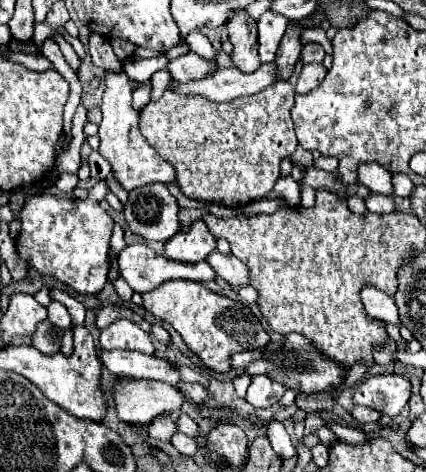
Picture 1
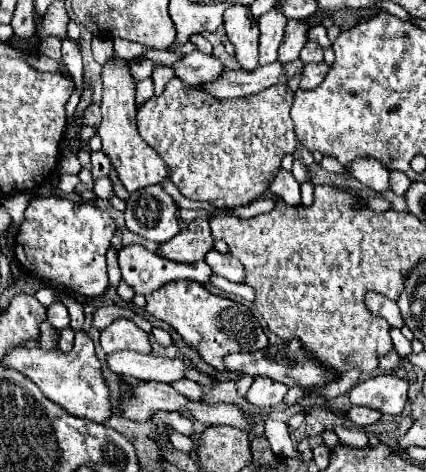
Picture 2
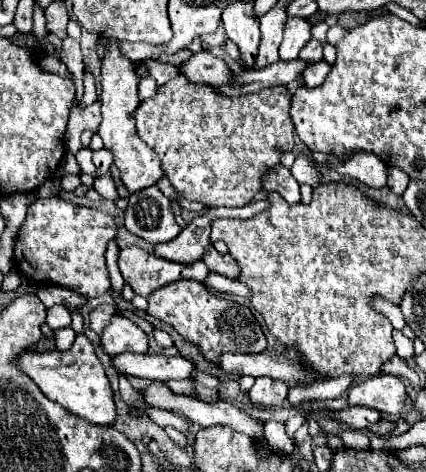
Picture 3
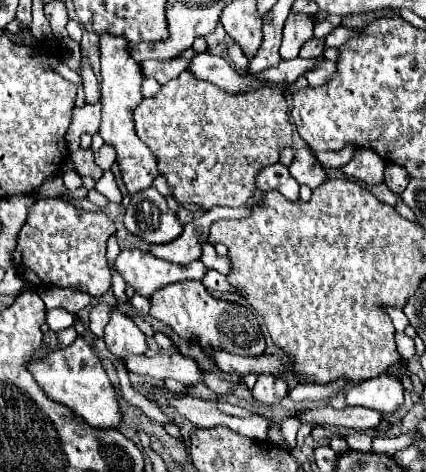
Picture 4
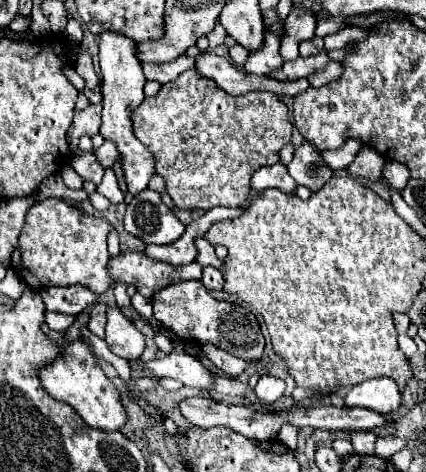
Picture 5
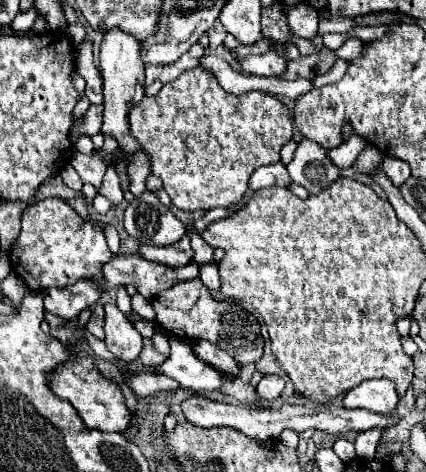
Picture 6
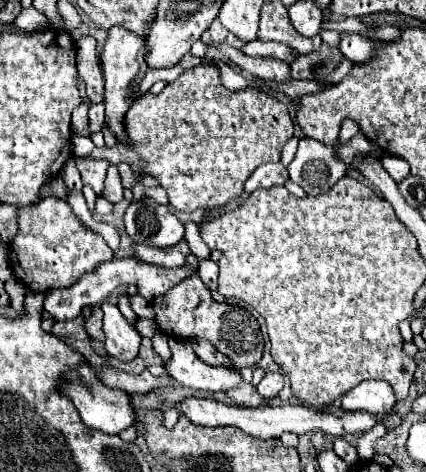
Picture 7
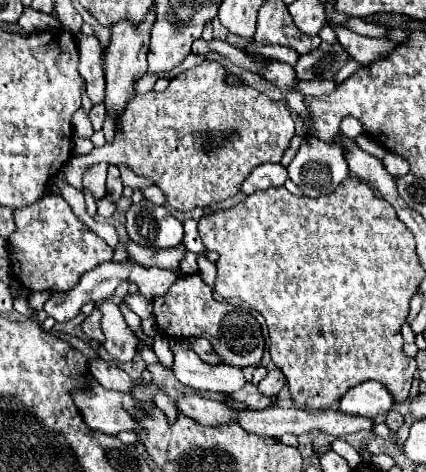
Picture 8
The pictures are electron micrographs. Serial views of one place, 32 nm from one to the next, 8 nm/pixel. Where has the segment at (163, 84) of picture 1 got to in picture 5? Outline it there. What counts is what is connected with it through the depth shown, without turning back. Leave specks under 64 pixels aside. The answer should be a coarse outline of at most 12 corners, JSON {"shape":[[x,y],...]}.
{"shape":[[180,56],[172,62],[144,62],[148,80],[166,84],[192,68],[194,58]]}

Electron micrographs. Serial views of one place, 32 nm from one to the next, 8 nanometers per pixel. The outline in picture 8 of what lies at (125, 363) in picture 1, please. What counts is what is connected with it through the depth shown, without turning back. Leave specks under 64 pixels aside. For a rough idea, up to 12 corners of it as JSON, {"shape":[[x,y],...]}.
{"shape":[[174,338],[170,368],[184,386],[234,392],[246,380],[236,366],[202,362],[188,340]]}

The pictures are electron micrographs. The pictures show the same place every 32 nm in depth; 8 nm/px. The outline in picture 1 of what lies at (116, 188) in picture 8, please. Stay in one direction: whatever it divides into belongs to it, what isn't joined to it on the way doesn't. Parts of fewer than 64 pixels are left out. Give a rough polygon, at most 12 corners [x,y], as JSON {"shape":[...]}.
{"shape":[[28,196],[18,254],[80,294],[108,280],[114,220],[86,198]]}

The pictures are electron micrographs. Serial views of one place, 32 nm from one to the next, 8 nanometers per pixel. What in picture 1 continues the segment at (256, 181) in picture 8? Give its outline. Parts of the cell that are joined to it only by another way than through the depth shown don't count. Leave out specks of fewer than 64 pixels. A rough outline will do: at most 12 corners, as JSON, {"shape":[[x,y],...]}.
{"shape":[[290,176],[276,180],[274,194],[300,204],[300,188]]}

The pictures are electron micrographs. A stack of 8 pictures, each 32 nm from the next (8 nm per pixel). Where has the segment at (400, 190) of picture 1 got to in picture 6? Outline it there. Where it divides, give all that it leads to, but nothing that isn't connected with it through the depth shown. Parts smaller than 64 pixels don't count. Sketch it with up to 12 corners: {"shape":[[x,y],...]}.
{"shape":[[384,158],[382,170],[400,188],[410,178],[402,160]]}

